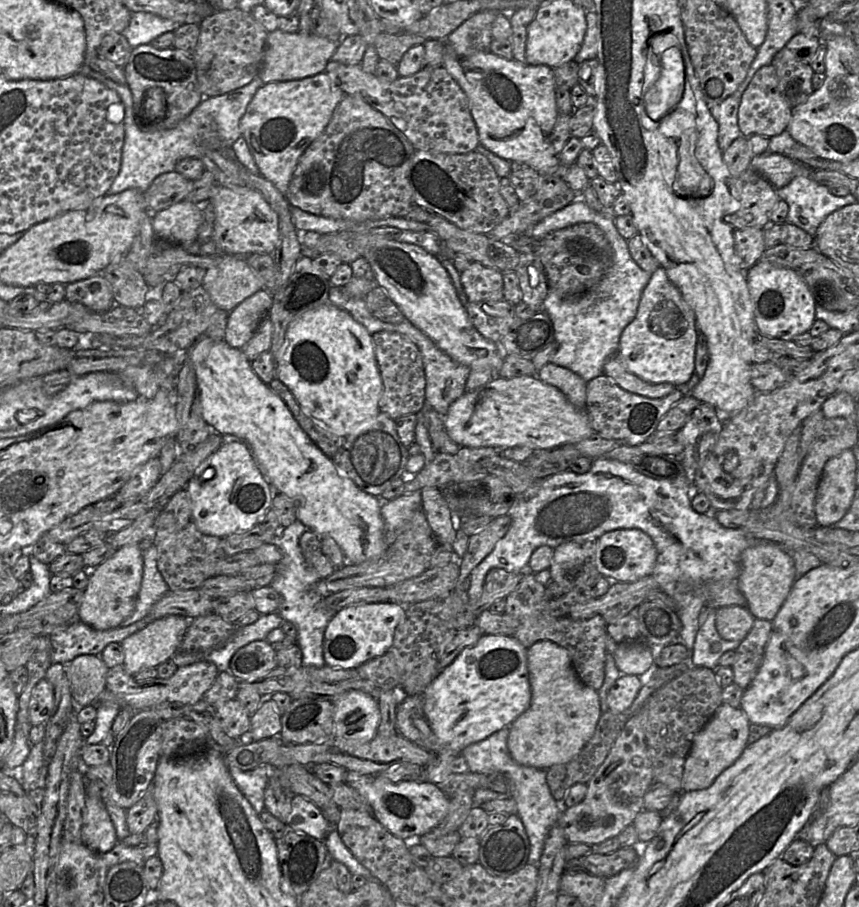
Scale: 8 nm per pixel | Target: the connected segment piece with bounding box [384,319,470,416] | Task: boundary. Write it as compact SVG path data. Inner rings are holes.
M406 319L400 323L385 325L384 332L395 332L405 335L419 349L424 366L426 379L425 402L436 412L444 416L450 405L465 393L465 386L469 376L470 368L454 361L450 356L443 352L428 336L415 327Z

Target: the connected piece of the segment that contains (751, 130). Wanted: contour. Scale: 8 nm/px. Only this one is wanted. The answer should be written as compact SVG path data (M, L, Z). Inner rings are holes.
M771 64L765 65L754 74L742 94L737 113L741 135L744 137L761 135L767 138L779 135L786 131L791 119L791 110L778 90L778 78L775 68Z

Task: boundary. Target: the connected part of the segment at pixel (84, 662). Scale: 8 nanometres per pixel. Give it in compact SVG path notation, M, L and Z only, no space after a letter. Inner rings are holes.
M80 655L65 665L75 705L85 707L94 704L99 694L106 689L106 676L109 668L99 655Z

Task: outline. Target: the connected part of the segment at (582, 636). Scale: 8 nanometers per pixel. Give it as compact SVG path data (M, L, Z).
M527 572L514 591L506 597L504 613L520 621L520 625L513 637L526 649L542 640L549 640L565 648L581 682L598 691L605 677L607 627L605 619L601 616L595 616L586 620L554 617L548 613L550 600L552 599L548 598L546 586L536 581L534 573Z

